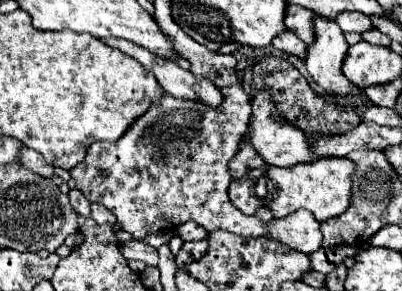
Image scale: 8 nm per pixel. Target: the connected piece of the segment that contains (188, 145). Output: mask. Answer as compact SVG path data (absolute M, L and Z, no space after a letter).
M231 85L223 87L223 103L219 109L213 109L201 101L185 101L185 99L175 99L169 97L167 93L161 97L159 103L155 103L145 115L141 115L129 131L121 137L117 143L109 141L95 141L89 145L85 159L71 169L71 179L75 181L75 187L81 189L81 193L89 201L97 201L105 205L115 217L117 225L131 233L133 239L145 239L151 233L177 227L189 220L199 223L207 231L215 229L225 229L237 235L245 237L259 237L267 235L275 241L281 241L283 245L289 245L295 251L301 253L313 253L321 249L321 231L317 225L317 219L307 211L299 209L291 217L285 219L275 219L271 223L261 223L257 217L245 217L227 197L227 187L231 183L229 175L229 159L237 153L241 135L247 129L249 117L251 117L251 99L243 91L241 85Z

